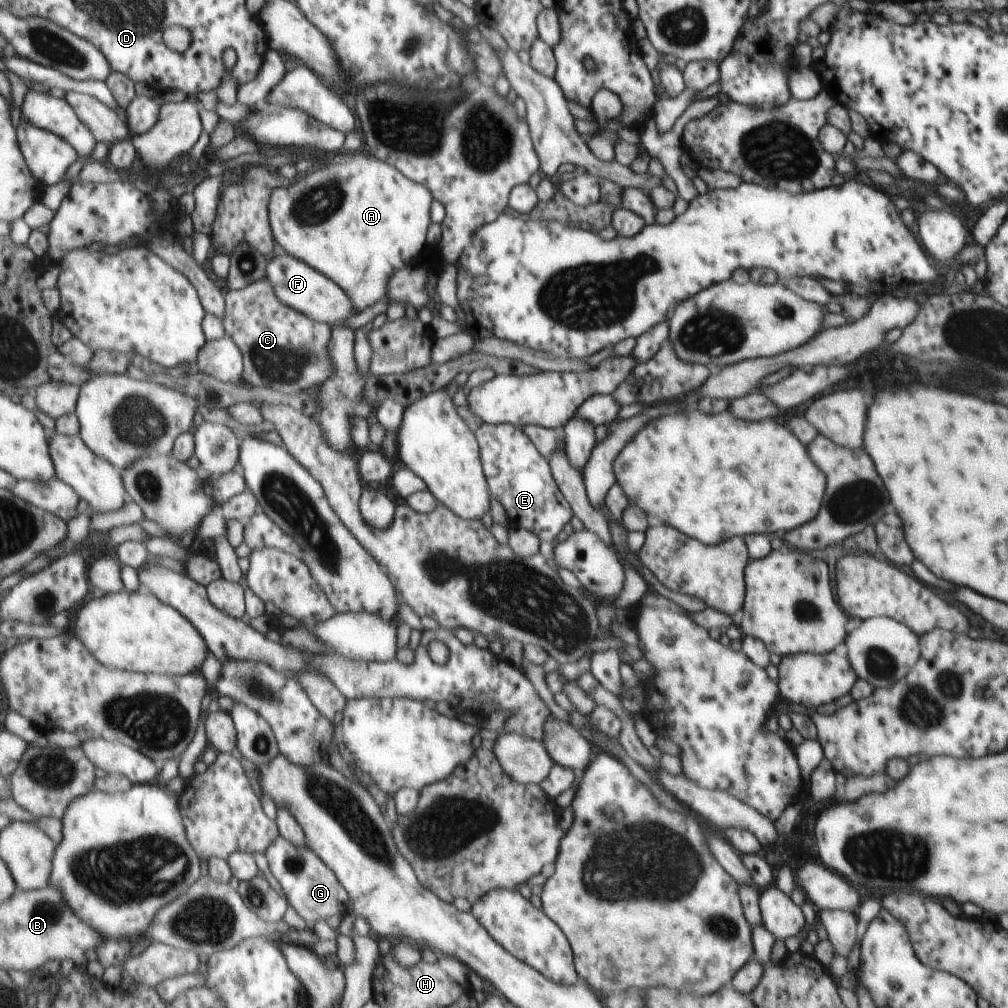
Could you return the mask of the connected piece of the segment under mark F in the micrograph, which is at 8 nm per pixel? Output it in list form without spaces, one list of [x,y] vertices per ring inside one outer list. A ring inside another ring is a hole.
[[[281,250],[268,262],[266,275],[269,282],[272,282],[275,296],[280,298],[281,302],[305,313],[317,322],[331,325],[335,320],[353,318],[358,314],[358,312],[353,312],[353,302],[351,302],[349,294],[345,294],[331,278],[313,270],[309,264],[305,264],[302,260],[287,256]]]

